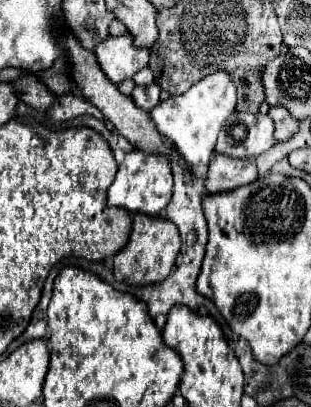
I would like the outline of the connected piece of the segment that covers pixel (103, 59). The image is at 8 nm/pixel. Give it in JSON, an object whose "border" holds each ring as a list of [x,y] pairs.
{"border":[[[109,37],[95,49],[95,57],[107,75],[107,79],[119,85],[125,79],[133,79],[135,73],[149,65],[149,49],[137,47],[133,37]]]}

